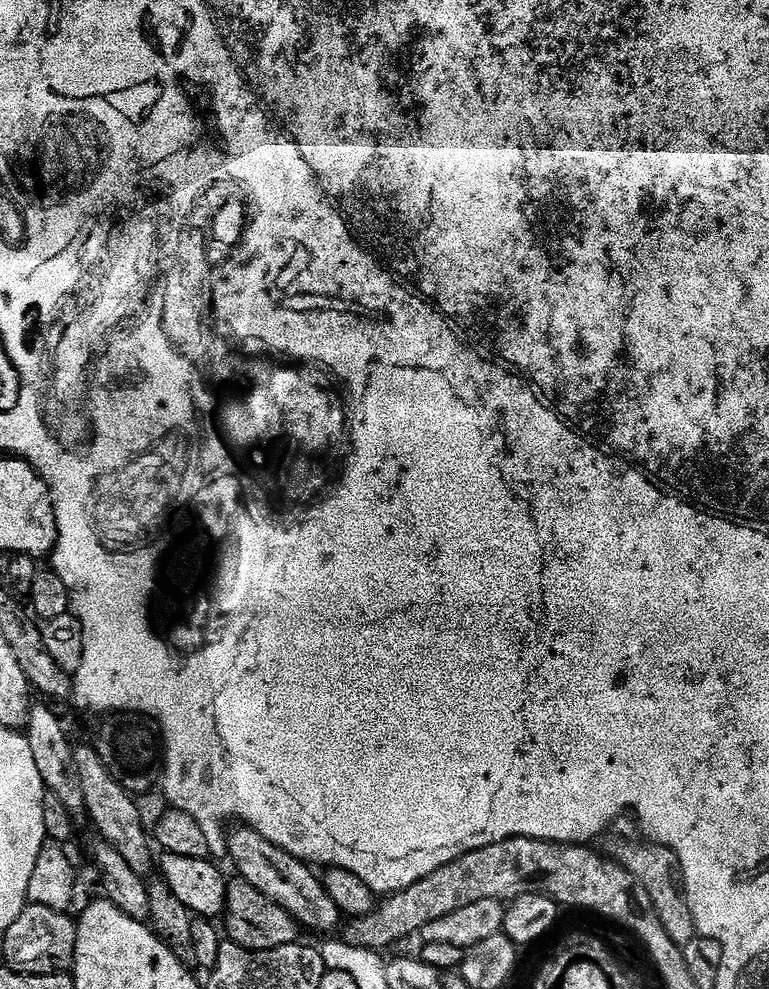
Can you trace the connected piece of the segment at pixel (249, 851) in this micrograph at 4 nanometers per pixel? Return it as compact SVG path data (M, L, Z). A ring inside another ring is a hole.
M236 826L233 832L231 829L226 836L226 856L240 871L237 872L239 879L250 882L250 886L254 886L254 890L258 890L267 900L282 906L282 910L295 917L297 925L304 927L305 924L312 932L332 932L336 927L341 927L342 914L338 906L334 906L330 894L326 894L323 879L315 876L312 873L315 871L305 861L262 838L258 830L247 826Z

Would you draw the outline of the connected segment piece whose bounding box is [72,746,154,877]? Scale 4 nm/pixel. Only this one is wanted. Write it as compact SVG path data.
M77 747L72 754L72 767L76 773L76 780L82 790L84 799L84 812L86 816L96 823L99 839L104 840L122 858L126 860L130 870L134 870L138 875L147 877L148 871L154 868L154 852L148 849L150 844L150 832L144 829L144 820L140 817L140 808L135 804L133 793L127 792L114 777L106 770L102 758L98 758L95 747Z

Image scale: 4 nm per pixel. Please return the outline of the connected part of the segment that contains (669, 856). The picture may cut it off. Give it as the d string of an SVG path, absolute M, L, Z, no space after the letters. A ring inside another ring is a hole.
M621 818L615 821L615 828L617 834L620 836L605 835L603 837L603 840L605 839L605 849L603 848L603 851L611 859L620 863L623 868L630 870L630 874L634 874L636 883L644 887L646 894L650 894L650 902L654 906L656 917L662 922L666 934L670 934L670 938L675 944L683 946L686 942L693 940L698 935L696 923L690 914L690 906L687 900L684 899L680 863L674 854L674 850L670 850L666 846L655 842L635 844L634 841L627 840L624 836L630 835L632 828L634 832L634 824L631 819Z

